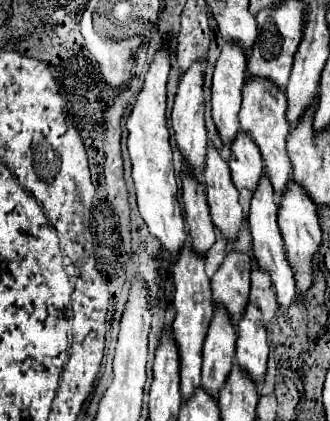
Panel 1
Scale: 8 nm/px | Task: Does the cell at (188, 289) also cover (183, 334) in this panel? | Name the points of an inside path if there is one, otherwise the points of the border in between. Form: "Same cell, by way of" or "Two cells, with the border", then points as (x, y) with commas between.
Same cell, by way of (186, 311)

